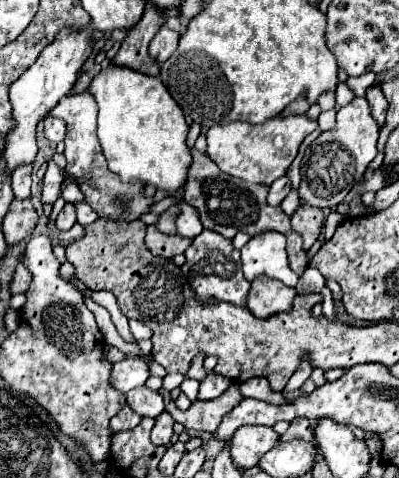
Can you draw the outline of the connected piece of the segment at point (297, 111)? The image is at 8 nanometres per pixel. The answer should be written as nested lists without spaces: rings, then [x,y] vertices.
[[[298,99],[294,103],[290,103],[282,112],[281,116],[285,117],[287,115],[304,115],[308,111],[308,101],[306,99]]]

